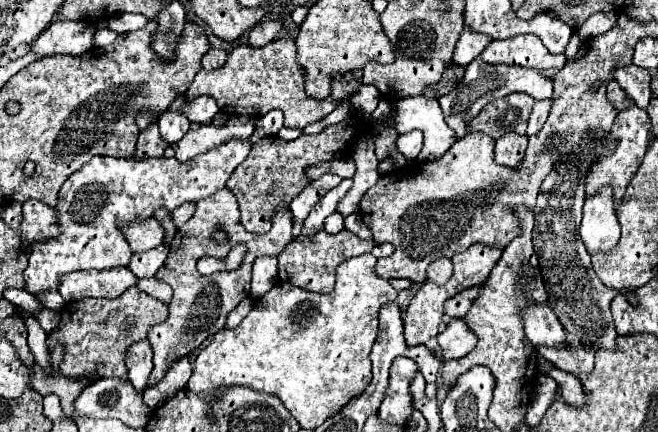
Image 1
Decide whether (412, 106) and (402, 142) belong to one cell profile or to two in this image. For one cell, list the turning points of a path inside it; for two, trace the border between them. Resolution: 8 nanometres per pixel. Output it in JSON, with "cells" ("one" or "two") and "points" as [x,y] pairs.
{"cells":"two","points":[[398,134],[408,133],[414,130],[420,130],[420,132],[423,132],[426,136]]}

